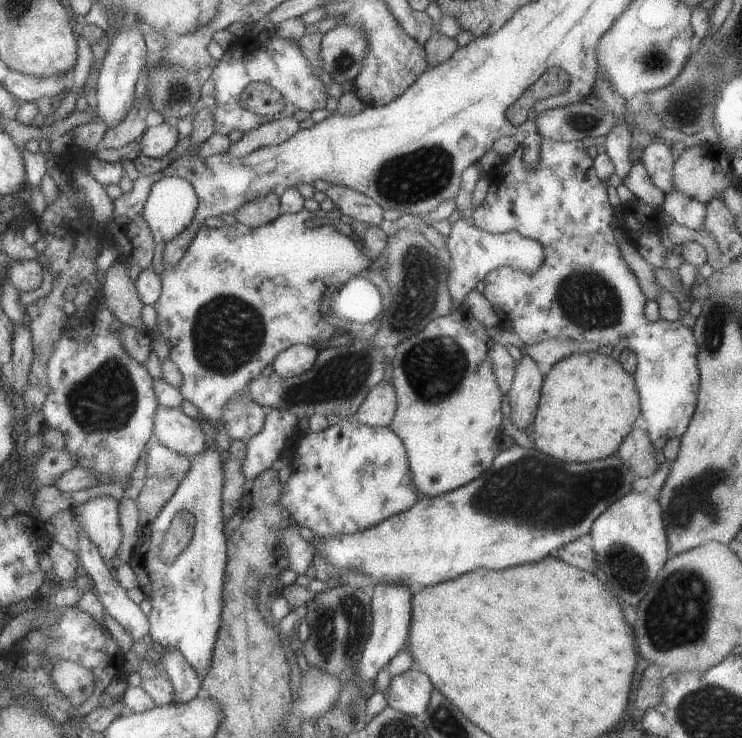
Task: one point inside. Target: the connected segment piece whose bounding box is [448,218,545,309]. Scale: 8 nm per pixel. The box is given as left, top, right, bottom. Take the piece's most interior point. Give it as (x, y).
(474, 252)

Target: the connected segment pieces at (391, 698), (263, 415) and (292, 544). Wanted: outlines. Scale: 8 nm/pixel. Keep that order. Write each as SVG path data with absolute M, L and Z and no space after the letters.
M420 669L393 677L384 693L389 705L403 713L423 718L430 708L435 689L431 676Z
M242 391L225 408L225 429L232 440L251 441L266 426L269 409Z
M298 524L290 526L282 530L282 534L284 534L284 546L288 548L288 556L290 556L290 569L297 573L304 573L308 572L317 554L314 544L302 536L300 527Z

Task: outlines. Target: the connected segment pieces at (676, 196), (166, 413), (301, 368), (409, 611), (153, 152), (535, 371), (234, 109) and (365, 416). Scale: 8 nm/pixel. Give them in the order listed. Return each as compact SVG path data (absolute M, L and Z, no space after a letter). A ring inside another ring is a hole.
M684 192L666 193L661 208L674 222L678 222L690 230L702 229L704 226L706 205Z
M160 406L156 414L156 442L178 454L191 457L208 452L208 434L200 419L191 418L182 408Z
M304 343L298 344L288 350L284 350L276 358L273 368L276 373L286 378L302 376L302 374L310 372L316 366L318 356L320 356L320 350L316 346Z
M378 584L373 590L373 609L375 623L373 633L364 660L360 664L357 672L360 680L365 683L374 682L380 672L387 668L389 664L409 646L411 641L412 620L414 620L414 592L408 584Z
M164 122L163 125L150 127L140 139L142 153L152 158L164 158L182 144L183 136L174 125Z
M523 353L522 360L516 362L514 382L508 392L508 415L518 430L524 431L534 424L545 384L541 368L532 357Z
M275 34L267 42L259 43L258 48L254 48L254 44L252 44L252 50L250 50L248 48L249 40L249 37L244 38L231 52L227 52L223 56L218 67L208 72L212 75L217 91L215 97L217 107L213 112L216 122L218 122L218 133L228 135L232 134L234 130L240 130L242 134L248 134L248 132L256 130L258 126L264 126L264 124L278 119L293 117L299 110L315 113L320 109L328 108L328 100L330 100L328 86L316 74L313 62L309 60L305 52L302 52L302 46L298 46L298 41L282 38ZM254 83L270 84L280 90L288 102L286 110L276 116L262 116L248 110L242 104L242 94L250 84Z
M384 380L370 393L356 418L376 428L392 427L399 409L398 389L394 381Z

